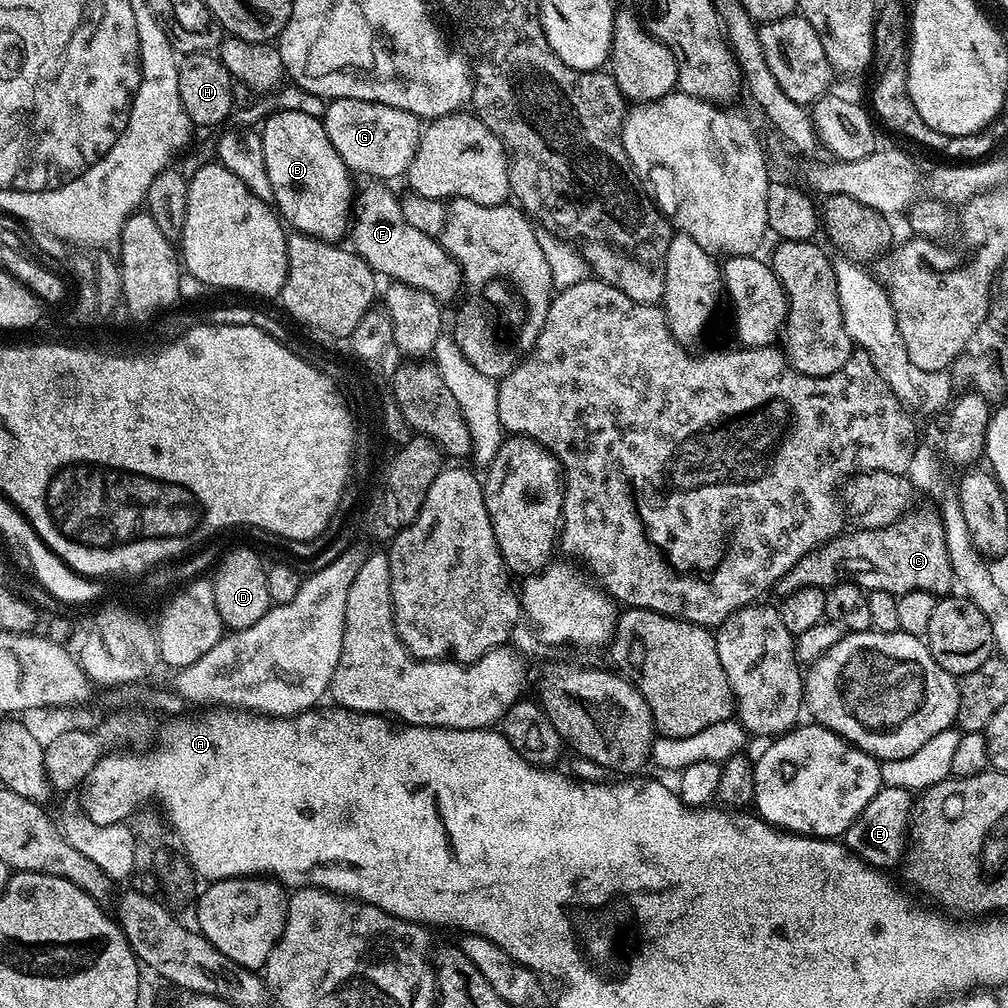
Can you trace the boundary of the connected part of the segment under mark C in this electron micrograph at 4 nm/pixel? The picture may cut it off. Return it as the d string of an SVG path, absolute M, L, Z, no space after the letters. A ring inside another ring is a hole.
M932 506L932 508L915 508L913 507L905 512L903 516L898 517L890 526L885 528L851 530L852 532L846 533L845 536L843 534L833 536L832 539L814 549L813 552L808 552L802 558L798 558L798 562L794 562L794 566L790 566L790 570L786 570L784 577L776 582L775 595L778 594L777 597L783 598L791 592L797 592L799 588L827 589L837 583L838 580L838 573L834 567L836 558L844 558L844 556L848 558L848 554L856 556L856 558L860 558L860 556L868 558L868 560L874 562L872 564L874 568L880 568L884 572L884 574L866 574L866 576L862 576L860 572L854 573L851 579L865 590L886 590L887 592L893 592L895 596L901 596L910 590L926 590L930 595L937 598L949 595L952 592L953 578L941 511L936 506Z

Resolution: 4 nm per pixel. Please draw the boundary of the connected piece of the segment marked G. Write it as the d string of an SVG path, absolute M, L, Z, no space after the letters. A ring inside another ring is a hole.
M338 98L327 101L322 117L324 129L330 138L334 150L346 162L348 171L353 174L361 172L364 176L377 176L377 181L392 182L395 176L403 177L408 171L410 162L418 150L420 133L422 131L421 117L410 114L407 110L398 110L394 106L386 106L378 102L362 102L358 98Z

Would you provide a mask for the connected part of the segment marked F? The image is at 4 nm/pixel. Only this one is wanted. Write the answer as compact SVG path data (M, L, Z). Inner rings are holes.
M376 187L380 188L372 188L361 196L359 193L354 225L350 230L354 251L372 267L373 272L381 277L389 276L389 281L426 290L426 294L441 302L454 299L462 292L460 263L440 245L437 237L422 234L422 230L414 230L414 226L406 222L398 196L388 189L391 187Z

